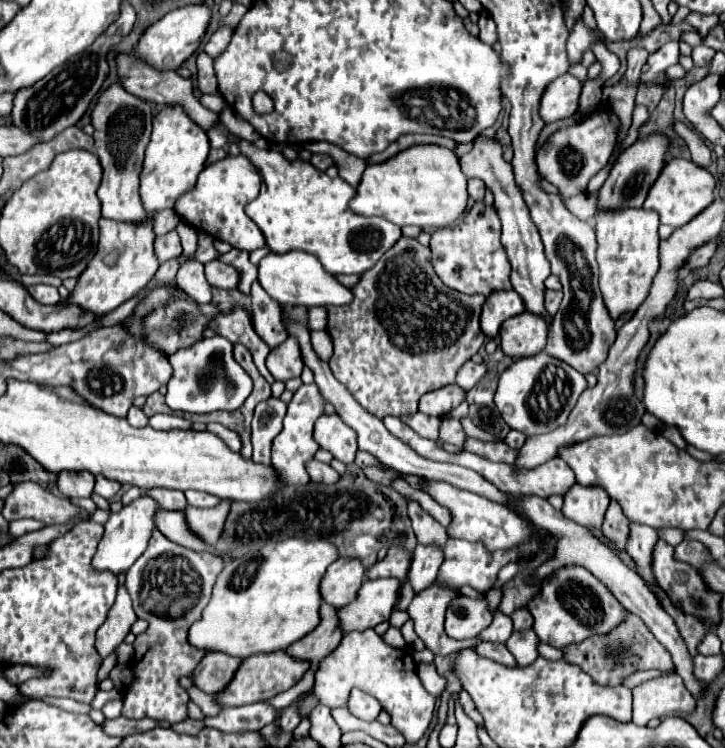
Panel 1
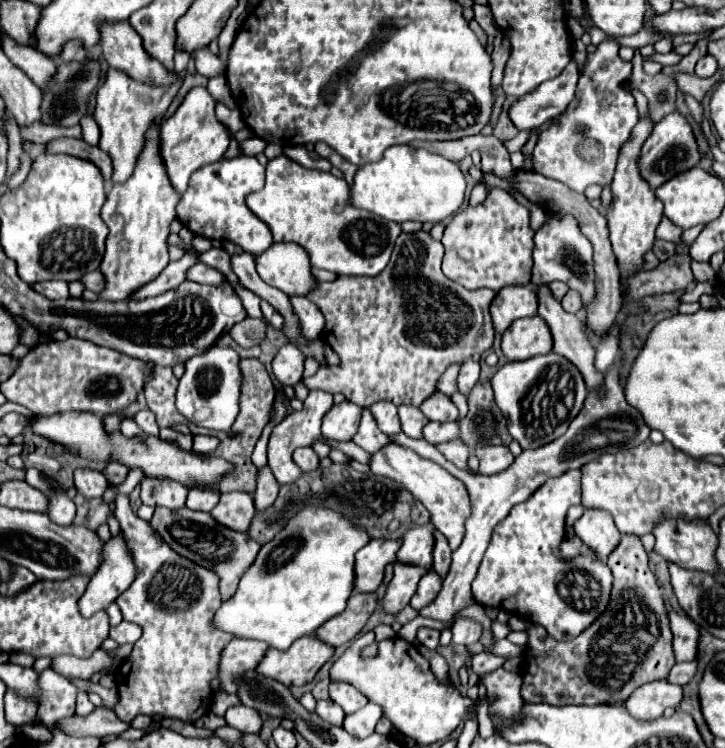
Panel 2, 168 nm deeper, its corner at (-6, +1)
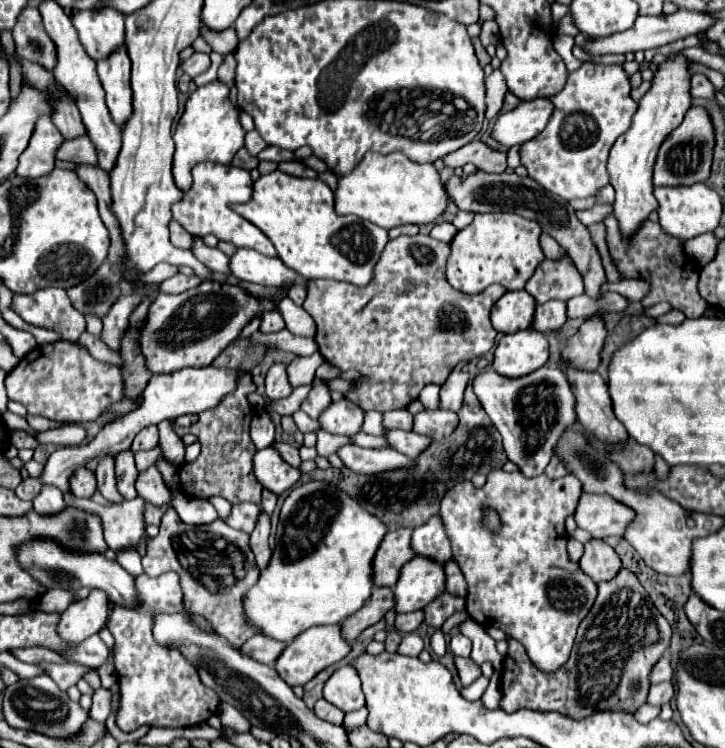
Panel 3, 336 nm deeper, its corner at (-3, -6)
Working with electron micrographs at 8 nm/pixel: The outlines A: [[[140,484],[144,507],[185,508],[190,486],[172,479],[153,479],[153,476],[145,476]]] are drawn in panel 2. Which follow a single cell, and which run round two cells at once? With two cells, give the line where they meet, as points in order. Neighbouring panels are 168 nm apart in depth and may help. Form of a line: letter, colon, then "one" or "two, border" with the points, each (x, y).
A: one

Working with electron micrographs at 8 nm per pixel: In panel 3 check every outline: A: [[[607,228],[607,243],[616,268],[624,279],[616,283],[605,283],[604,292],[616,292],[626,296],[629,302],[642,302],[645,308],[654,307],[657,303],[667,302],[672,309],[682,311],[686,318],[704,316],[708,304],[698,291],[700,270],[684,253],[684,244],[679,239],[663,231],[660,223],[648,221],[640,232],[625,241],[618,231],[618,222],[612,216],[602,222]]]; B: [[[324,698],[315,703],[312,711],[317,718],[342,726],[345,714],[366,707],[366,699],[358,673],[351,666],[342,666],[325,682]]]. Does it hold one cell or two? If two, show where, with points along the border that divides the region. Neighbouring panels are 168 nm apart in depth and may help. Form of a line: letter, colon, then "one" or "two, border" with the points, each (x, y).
A: two, border (624, 279), (635, 277), (645, 279), (648, 282), (649, 289), (641, 299), (642, 301)
B: two, border (323, 698), (335, 706), (346, 713)

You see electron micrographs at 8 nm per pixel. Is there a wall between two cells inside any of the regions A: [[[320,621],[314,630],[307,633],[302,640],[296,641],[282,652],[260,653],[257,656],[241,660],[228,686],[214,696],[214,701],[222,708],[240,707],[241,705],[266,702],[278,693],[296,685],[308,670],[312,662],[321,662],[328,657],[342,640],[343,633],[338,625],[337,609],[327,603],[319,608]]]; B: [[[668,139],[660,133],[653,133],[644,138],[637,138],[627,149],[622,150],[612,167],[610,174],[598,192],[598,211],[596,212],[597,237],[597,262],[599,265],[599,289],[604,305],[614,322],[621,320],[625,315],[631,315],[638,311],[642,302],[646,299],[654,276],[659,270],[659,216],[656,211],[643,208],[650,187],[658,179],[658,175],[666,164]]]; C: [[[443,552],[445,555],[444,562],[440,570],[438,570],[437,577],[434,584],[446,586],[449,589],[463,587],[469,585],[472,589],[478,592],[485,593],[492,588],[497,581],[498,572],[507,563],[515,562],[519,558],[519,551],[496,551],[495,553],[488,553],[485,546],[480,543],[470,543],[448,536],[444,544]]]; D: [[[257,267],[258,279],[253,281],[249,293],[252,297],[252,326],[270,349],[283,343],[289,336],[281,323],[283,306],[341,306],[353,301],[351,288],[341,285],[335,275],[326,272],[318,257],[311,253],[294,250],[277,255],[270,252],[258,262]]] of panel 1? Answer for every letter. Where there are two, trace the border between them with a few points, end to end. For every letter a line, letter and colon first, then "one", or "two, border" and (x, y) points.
A: two, border (284, 651), (293, 658), (311, 662)
B: two, border (642, 208), (626, 207), (614, 210), (599, 210)
C: one
D: two, border (258, 279), (259, 284), (282, 306)

